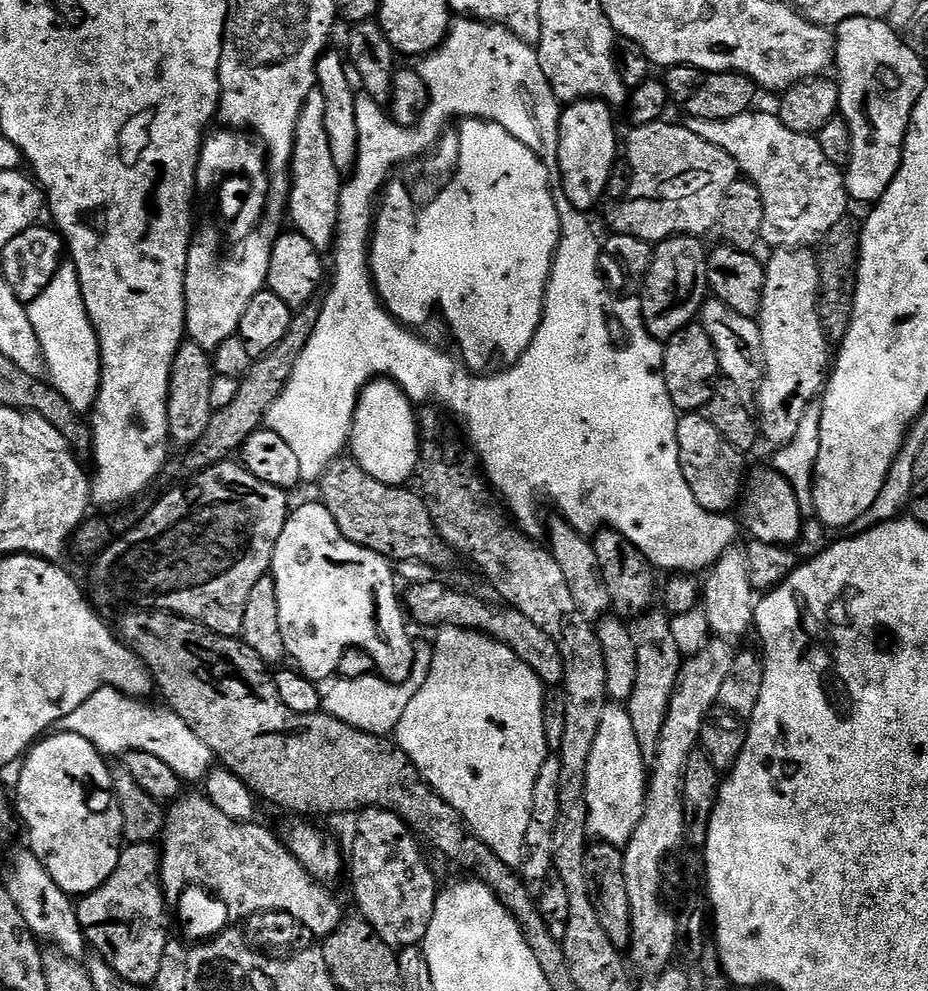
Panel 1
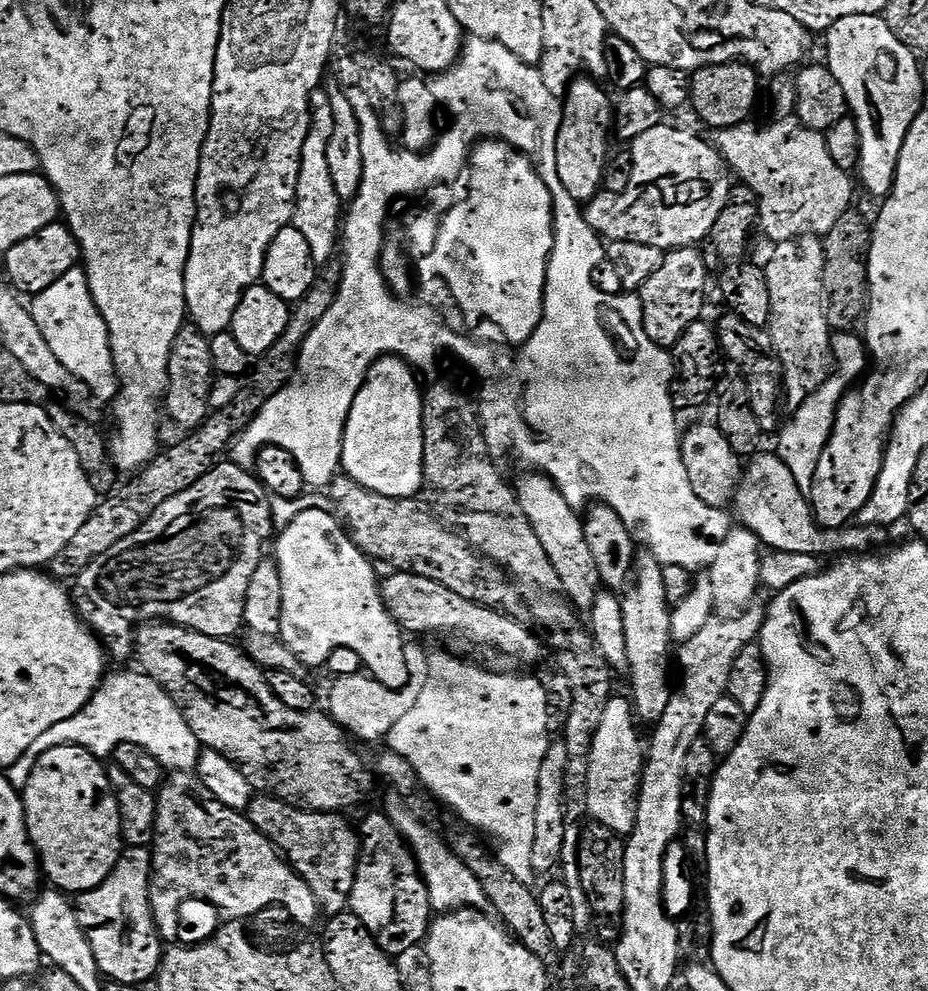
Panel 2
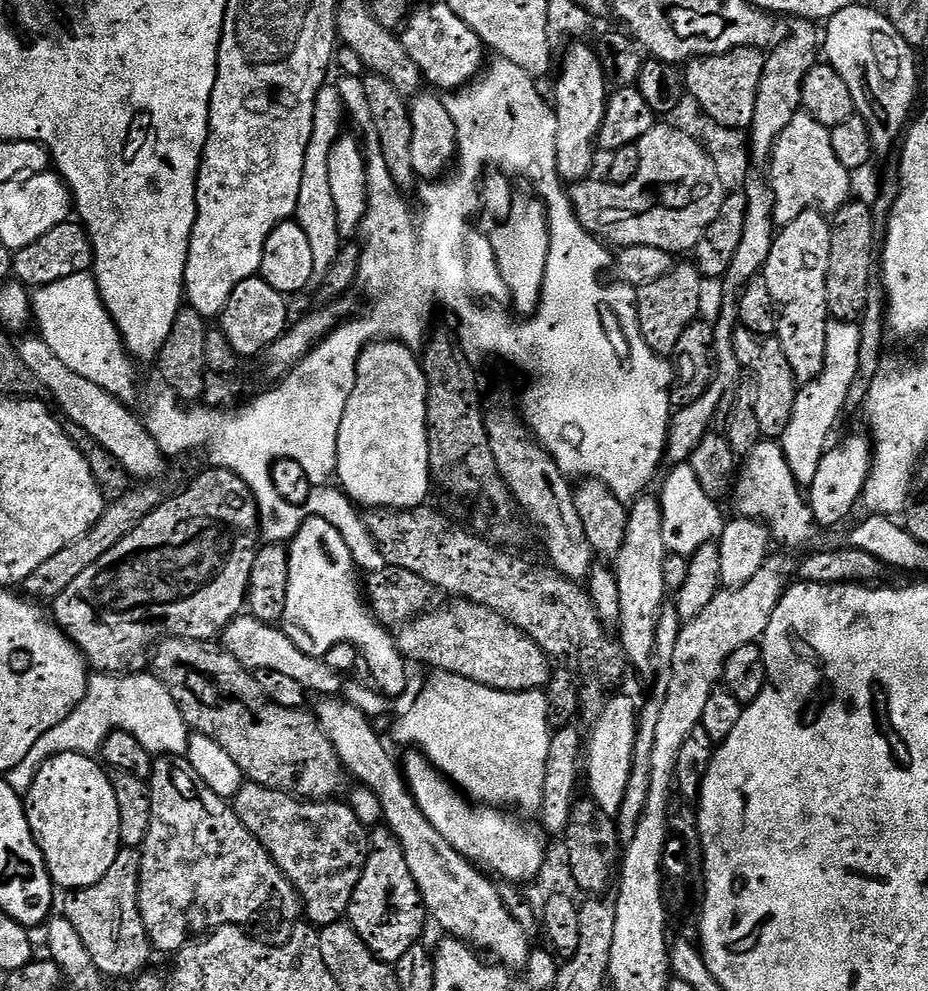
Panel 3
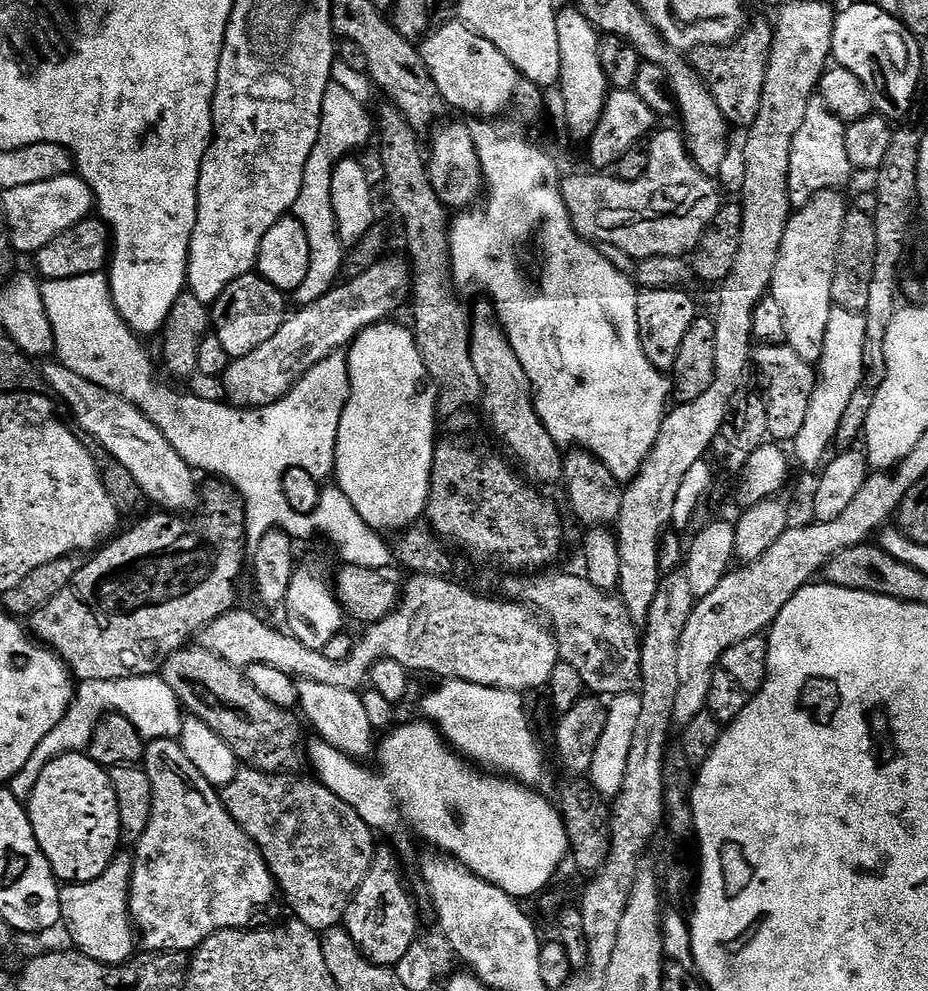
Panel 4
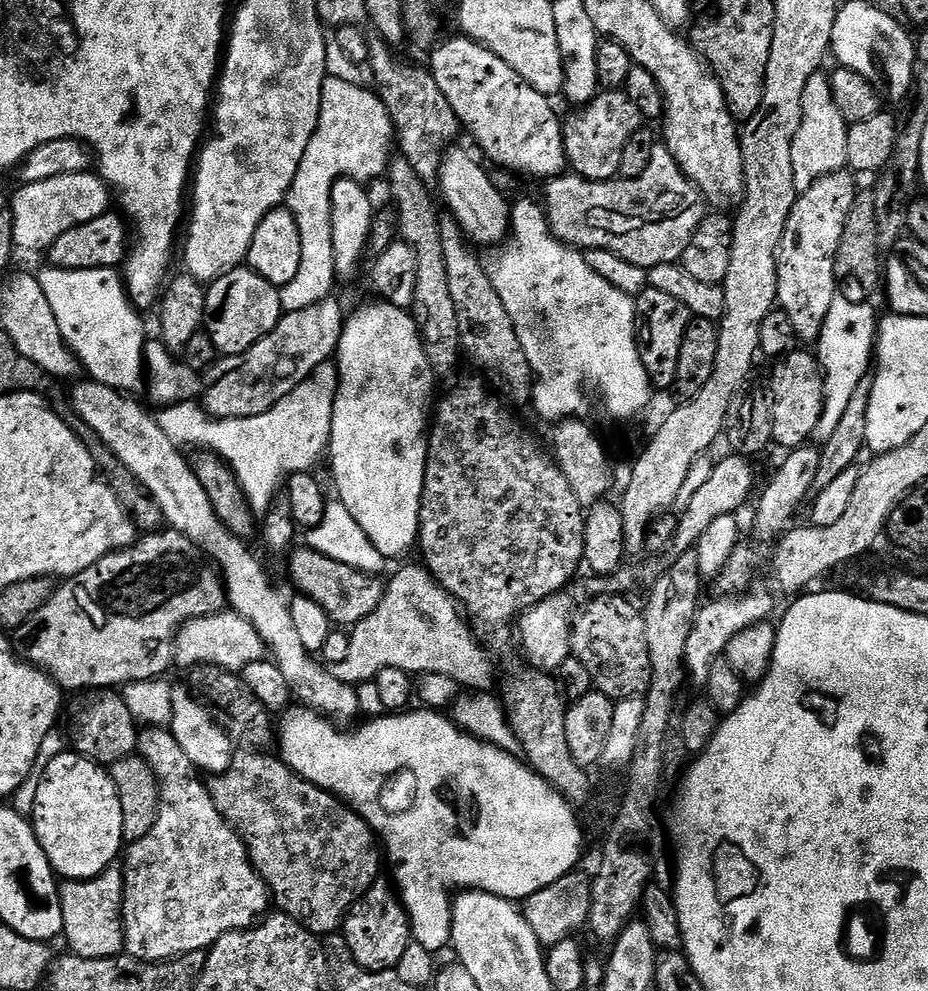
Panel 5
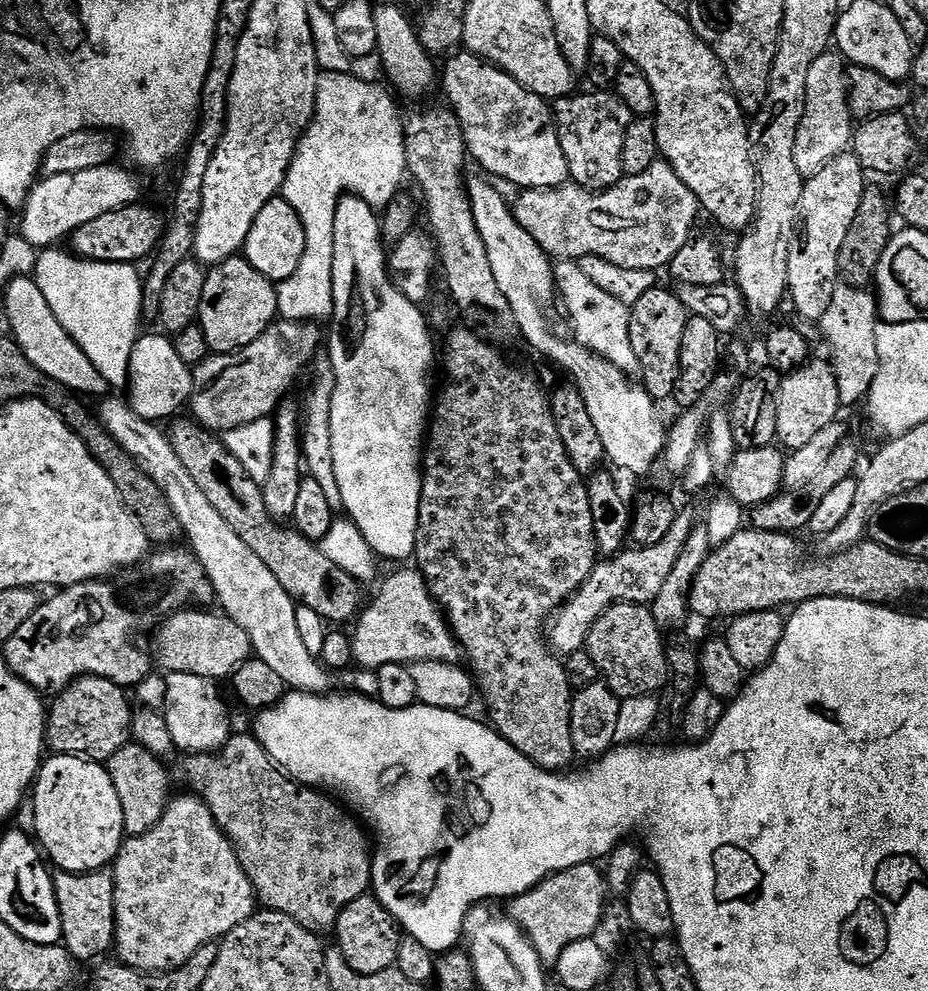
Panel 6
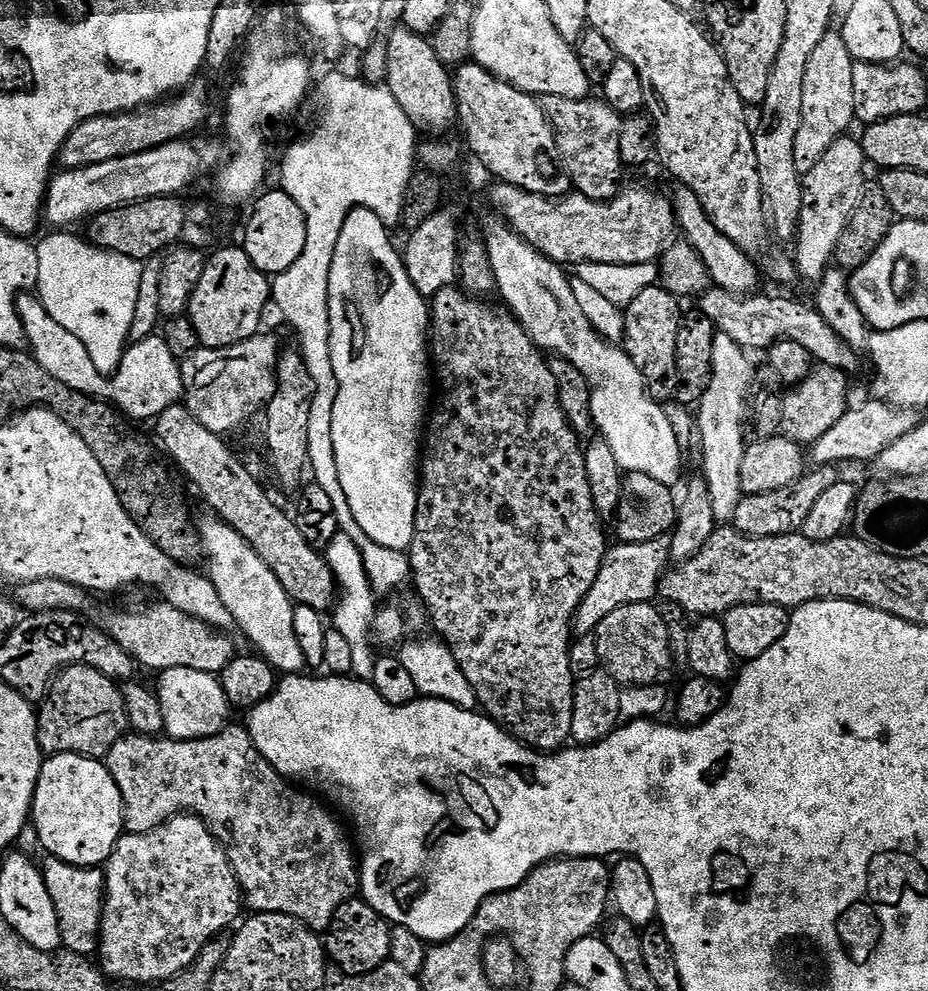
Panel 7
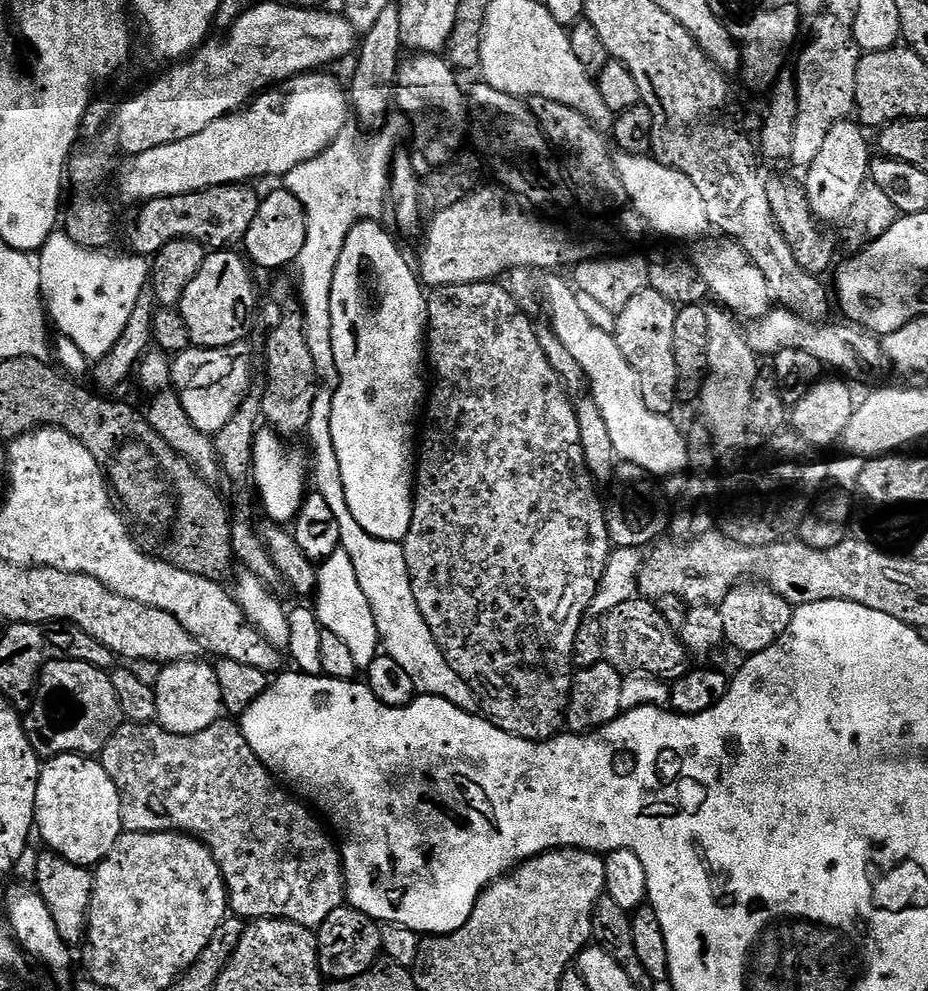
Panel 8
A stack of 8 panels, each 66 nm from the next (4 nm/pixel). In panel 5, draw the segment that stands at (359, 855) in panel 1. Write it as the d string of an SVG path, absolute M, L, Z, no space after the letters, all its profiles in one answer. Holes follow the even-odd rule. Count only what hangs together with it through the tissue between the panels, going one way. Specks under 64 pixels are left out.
M377 882L366 894L362 894L362 898L358 898L356 905L348 911L342 925L342 934L346 938L346 946L350 946L350 954L354 954L354 962L371 972L393 971L406 946L414 943L408 912L400 903L397 893L385 884Z

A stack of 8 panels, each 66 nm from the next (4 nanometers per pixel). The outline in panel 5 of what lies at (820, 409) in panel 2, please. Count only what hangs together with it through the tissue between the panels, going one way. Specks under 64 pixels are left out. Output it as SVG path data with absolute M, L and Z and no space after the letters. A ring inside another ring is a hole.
M839 294L830 304L829 313L823 322L822 334L816 341L816 357L823 370L824 380L823 416L819 419L813 436L817 443L823 444L833 436L843 411L851 401L851 395L871 369L878 336L878 316L875 316L872 307L869 303L850 302Z

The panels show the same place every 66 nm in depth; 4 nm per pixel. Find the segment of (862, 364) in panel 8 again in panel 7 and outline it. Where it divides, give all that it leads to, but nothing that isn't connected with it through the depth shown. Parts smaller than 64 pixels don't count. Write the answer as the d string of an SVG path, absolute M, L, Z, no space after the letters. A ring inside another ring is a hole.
M715 286L698 297L698 310L714 322L717 333L729 335L741 348L752 350L761 348L767 350L779 340L798 342L798 346L810 350L813 361L817 365L825 364L831 368L842 370L846 374L859 366L860 360L857 349L852 348L833 327L822 318L815 307L807 308L796 300L787 300L784 296L739 296L730 290L722 290ZM749 299L749 300L748 300Z

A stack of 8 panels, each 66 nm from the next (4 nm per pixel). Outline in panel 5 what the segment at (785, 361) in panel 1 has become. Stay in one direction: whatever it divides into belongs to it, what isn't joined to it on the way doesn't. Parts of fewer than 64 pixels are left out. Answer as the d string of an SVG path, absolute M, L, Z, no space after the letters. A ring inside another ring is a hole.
M848 170L818 178L814 186L797 195L796 205L790 210L790 218L784 227L784 237L776 254L776 298L801 341L818 340L830 304L838 295L836 255L842 242L842 230L846 230L846 218L850 218L850 210L856 201L858 185L855 179L857 177Z

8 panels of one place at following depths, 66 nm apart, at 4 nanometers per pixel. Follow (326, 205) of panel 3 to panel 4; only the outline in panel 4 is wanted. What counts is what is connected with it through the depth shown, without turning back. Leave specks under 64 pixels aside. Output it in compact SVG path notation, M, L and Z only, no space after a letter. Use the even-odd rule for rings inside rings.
M329 84L322 98L322 126L318 142L314 150L310 150L306 170L302 174L302 190L298 193L298 202L294 209L296 220L302 222L302 230L306 230L306 242L310 242L310 268L306 270L306 278L294 293L297 305L318 302L318 298L336 287L341 275L346 245L336 231L334 206L330 202L330 182L338 161L351 157L355 148L364 148L371 140L373 143L374 116L368 110L365 104L358 102L358 98L350 94L350 90L337 84Z

